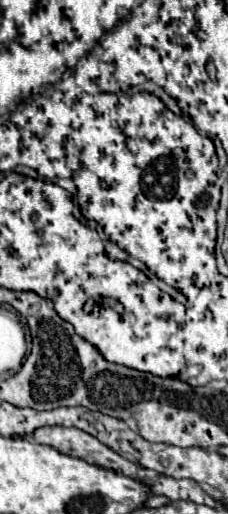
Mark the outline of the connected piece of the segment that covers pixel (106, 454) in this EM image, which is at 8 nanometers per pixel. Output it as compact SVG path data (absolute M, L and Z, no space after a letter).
M44 427L44 429L36 429L34 439L38 443L50 445L66 455L72 457L80 457L92 465L116 471L116 473L124 473L132 479L136 479L138 473L138 465L132 461L118 461L118 453L112 451L110 447L102 445L96 437L76 429L76 427Z

